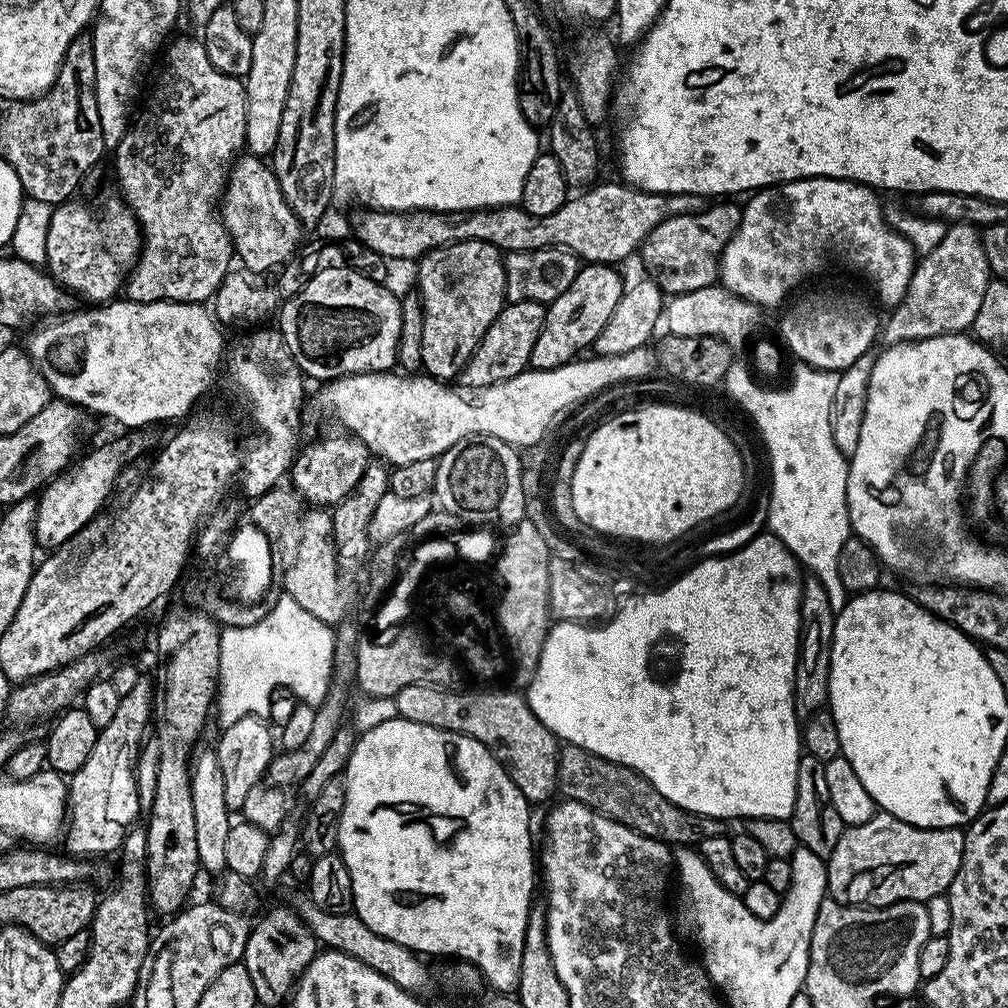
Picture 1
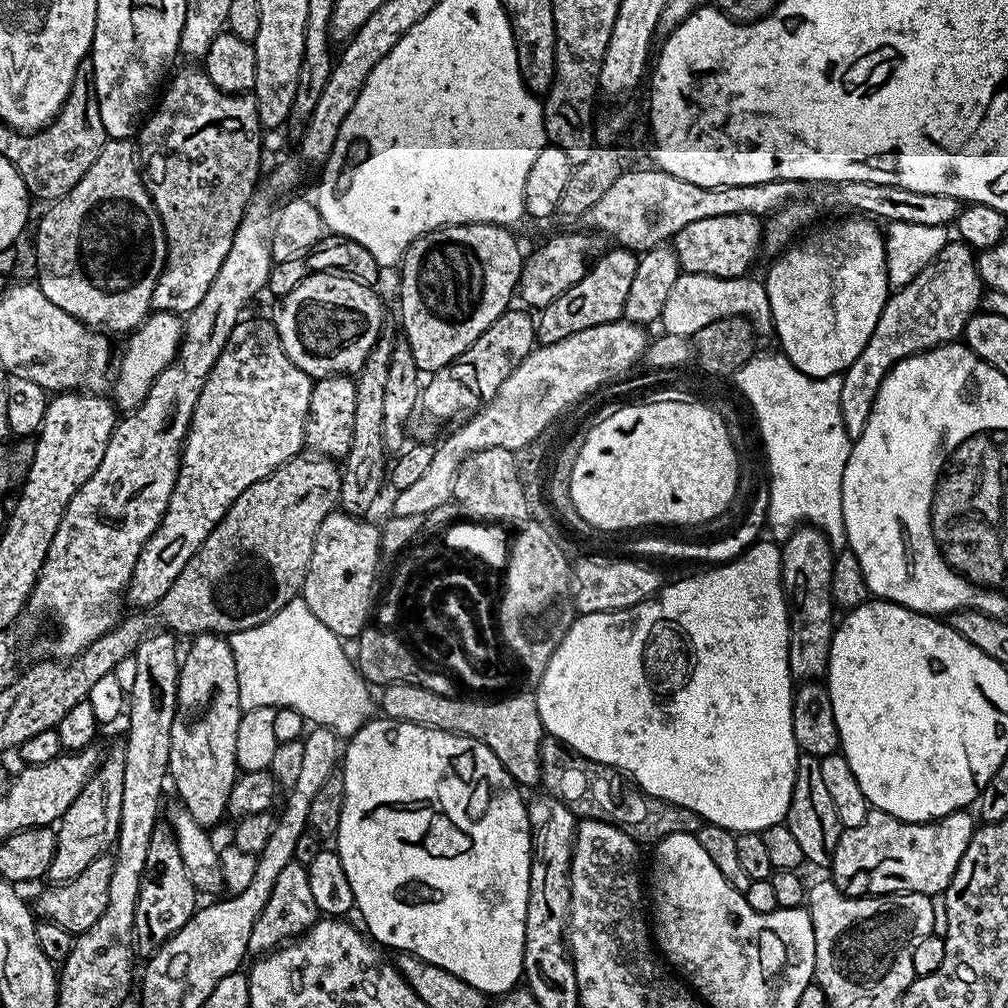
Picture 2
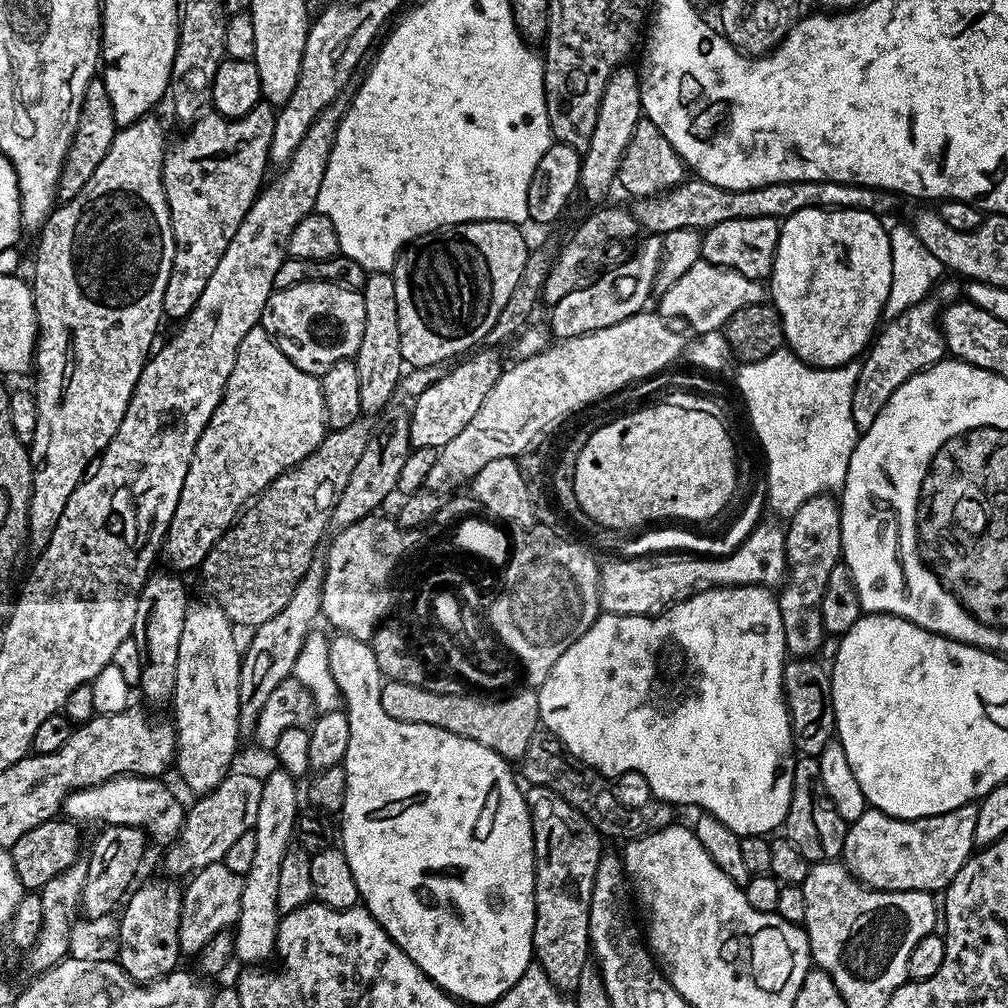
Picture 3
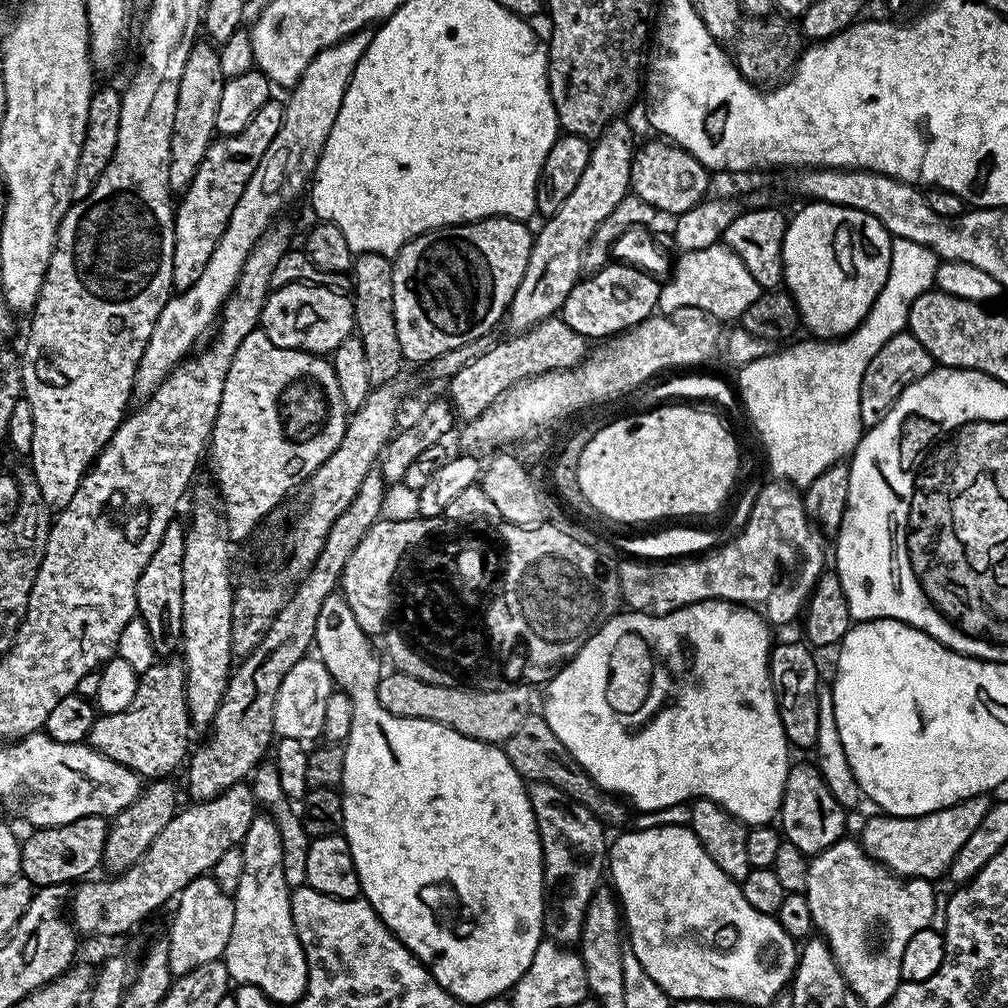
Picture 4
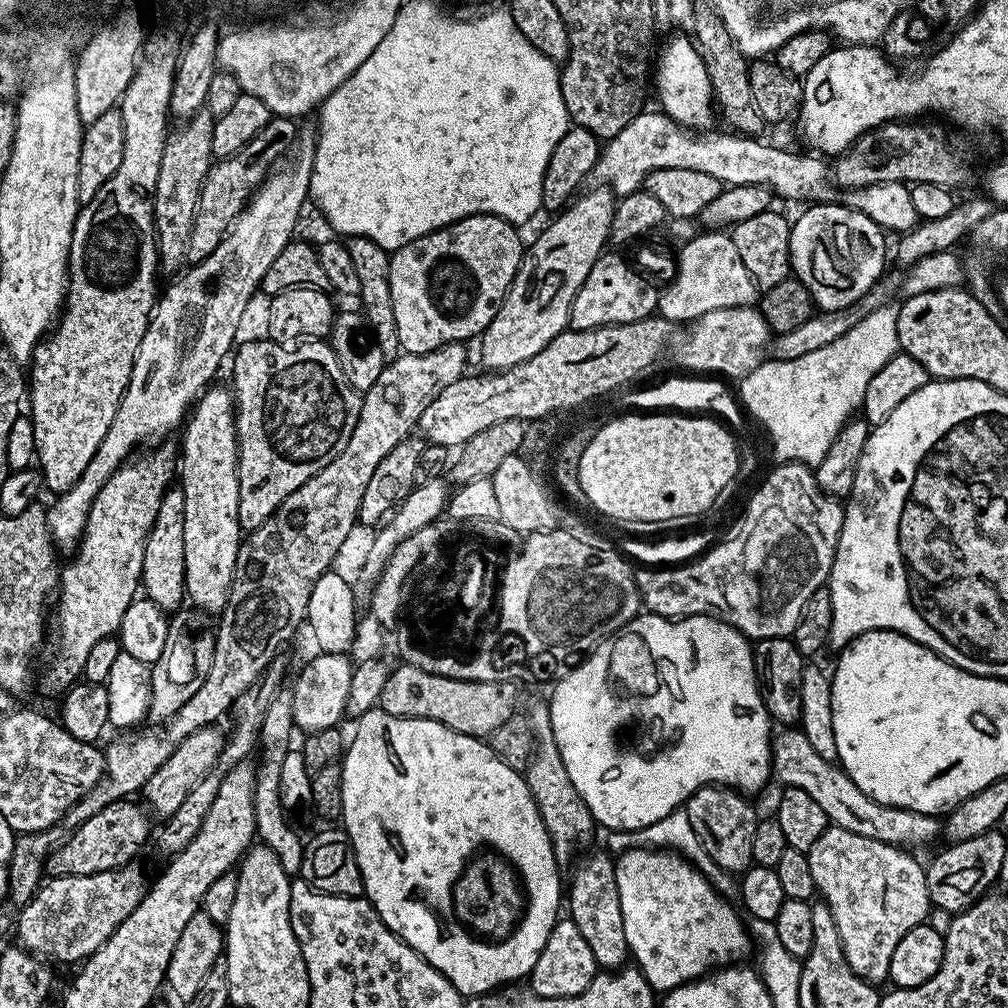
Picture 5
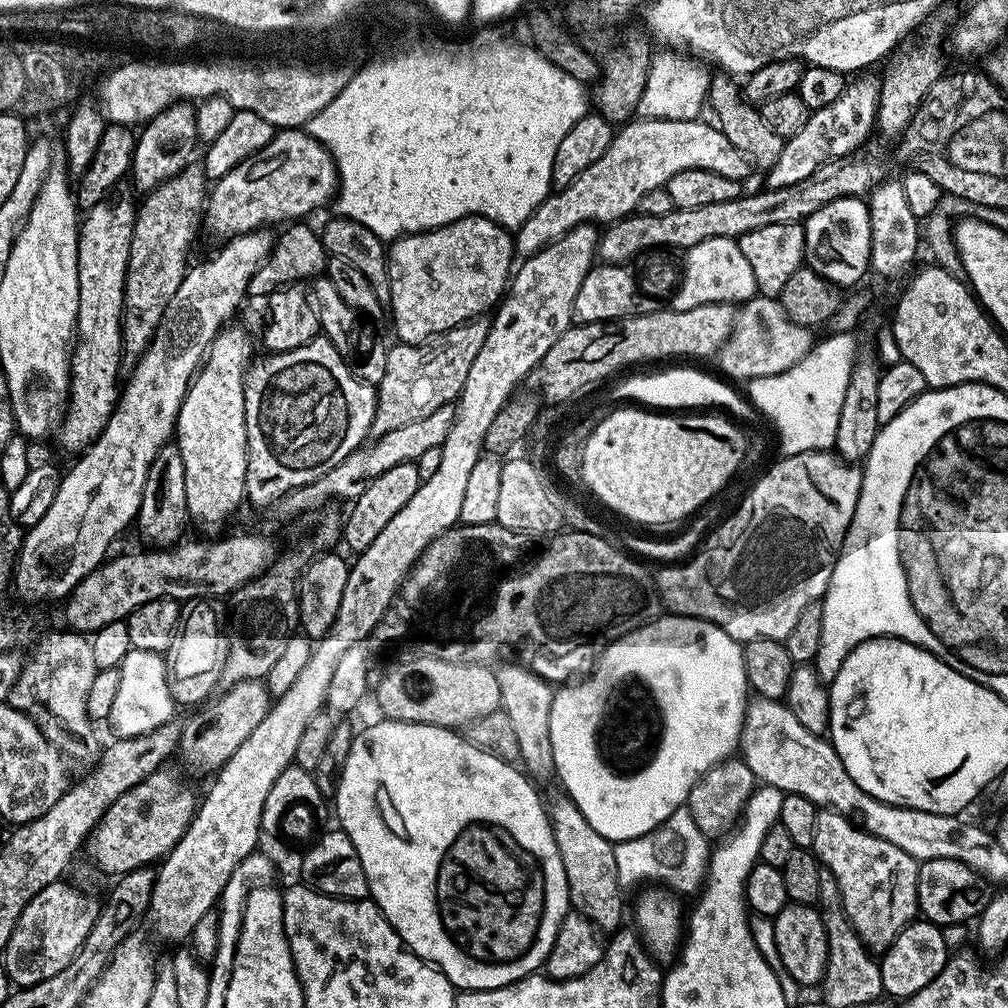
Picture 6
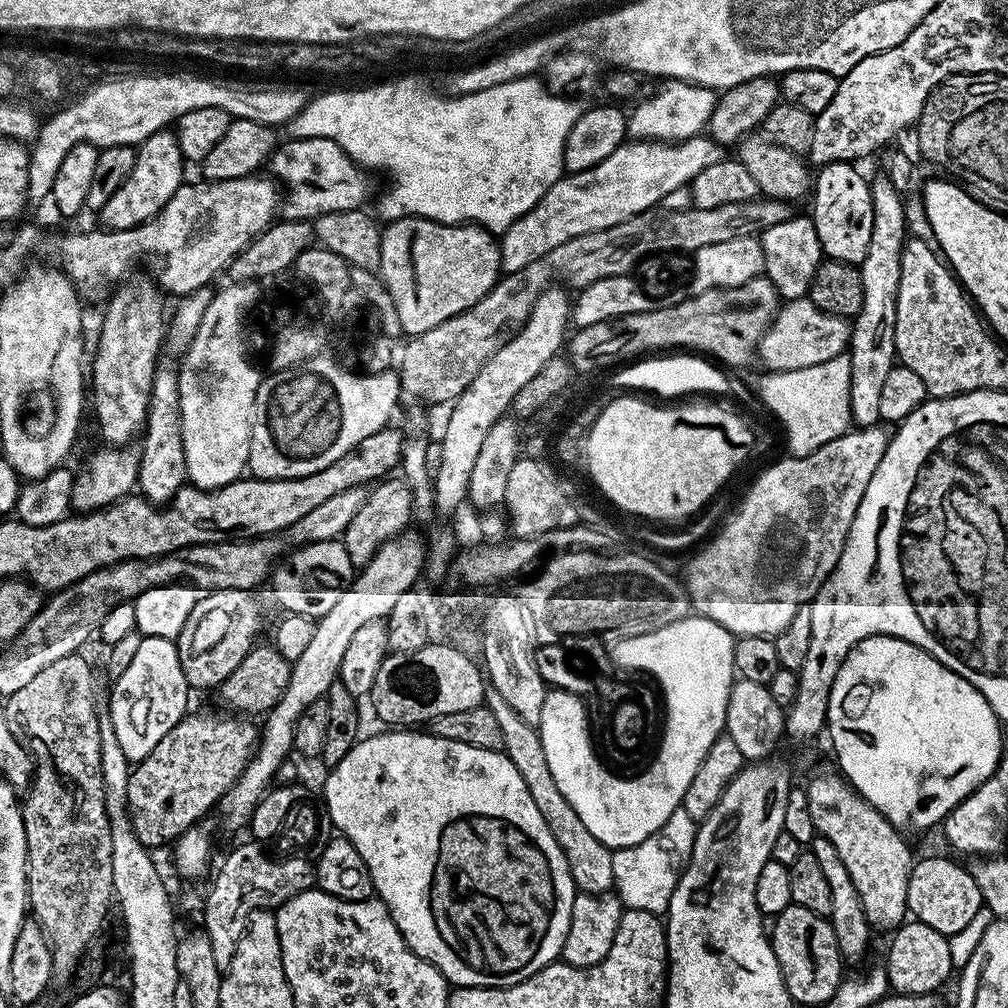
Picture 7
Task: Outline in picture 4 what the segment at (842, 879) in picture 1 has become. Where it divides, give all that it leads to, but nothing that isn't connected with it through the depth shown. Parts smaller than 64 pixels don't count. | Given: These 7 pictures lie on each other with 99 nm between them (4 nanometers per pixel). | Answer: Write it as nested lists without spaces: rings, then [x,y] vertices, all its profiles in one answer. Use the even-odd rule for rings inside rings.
[[[987,795],[971,796],[969,800],[934,810],[921,816],[889,816],[875,814],[864,824],[858,835],[858,843],[871,860],[876,860],[883,868],[895,876],[909,880],[935,881],[935,876],[943,877],[950,862],[962,850],[966,838],[978,830],[978,822],[986,818],[990,807]]]

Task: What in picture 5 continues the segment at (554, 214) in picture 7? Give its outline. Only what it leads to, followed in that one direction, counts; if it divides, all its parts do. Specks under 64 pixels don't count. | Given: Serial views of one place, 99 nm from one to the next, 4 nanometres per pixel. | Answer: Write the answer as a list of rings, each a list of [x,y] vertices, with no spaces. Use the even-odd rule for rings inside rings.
[[[645,110],[639,116],[635,116],[612,140],[603,145],[600,153],[600,161],[594,166],[591,179],[597,185],[607,186],[615,192],[617,197],[624,197],[642,188],[644,179],[654,170],[663,168],[681,168],[682,170],[702,170],[702,174],[710,174],[718,178],[721,185],[735,184],[765,184],[777,197],[784,200],[808,200],[804,202],[832,202],[837,199],[837,189],[830,179],[830,164],[823,155],[811,154],[812,156],[799,156],[796,152],[787,152],[784,148],[775,148],[772,144],[763,144],[760,138],[753,138],[743,134],[728,134],[723,136],[717,130],[708,130],[701,134],[699,131],[686,128],[677,124],[675,120],[665,116],[663,111]]]

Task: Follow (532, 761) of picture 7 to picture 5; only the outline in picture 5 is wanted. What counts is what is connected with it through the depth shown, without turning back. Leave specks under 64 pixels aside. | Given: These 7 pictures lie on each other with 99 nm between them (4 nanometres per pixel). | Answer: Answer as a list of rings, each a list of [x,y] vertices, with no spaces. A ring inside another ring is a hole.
[[[604,850],[582,860],[575,865],[577,868],[572,876],[572,885],[569,888],[567,885],[566,888],[567,915],[574,922],[574,926],[578,926],[582,938],[586,938],[586,943],[601,969],[623,968],[629,963],[630,953],[626,942],[626,929],[622,926],[622,902],[618,898],[616,861]]]

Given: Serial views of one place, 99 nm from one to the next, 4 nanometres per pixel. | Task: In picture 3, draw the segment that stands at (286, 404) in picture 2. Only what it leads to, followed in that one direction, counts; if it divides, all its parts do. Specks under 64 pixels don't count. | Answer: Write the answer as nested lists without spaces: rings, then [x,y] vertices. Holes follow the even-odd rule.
[[[263,326],[250,329],[246,338],[242,338],[242,346],[238,346],[234,370],[224,387],[224,396],[194,446],[190,470],[186,470],[186,482],[182,482],[182,494],[174,518],[170,518],[168,533],[164,535],[163,559],[168,559],[173,564],[171,567],[180,574],[184,574],[187,568],[199,569],[214,542],[218,542],[226,529],[235,524],[245,505],[287,468],[301,464],[323,442],[328,431],[326,402],[319,379],[306,370],[298,370]]]

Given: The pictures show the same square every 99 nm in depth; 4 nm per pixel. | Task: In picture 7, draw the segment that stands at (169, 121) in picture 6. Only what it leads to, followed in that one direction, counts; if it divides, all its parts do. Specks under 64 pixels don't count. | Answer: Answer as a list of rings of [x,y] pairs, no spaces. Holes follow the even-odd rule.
[[[165,130],[150,134],[150,138],[146,138],[136,148],[134,170],[130,170],[126,182],[122,182],[118,190],[114,190],[114,198],[110,198],[106,206],[98,209],[98,216],[104,223],[101,225],[105,229],[117,232],[118,230],[130,230],[148,220],[153,220],[164,209],[166,202],[174,198],[181,184],[185,183],[184,167],[186,167],[186,161],[178,146],[175,131]]]

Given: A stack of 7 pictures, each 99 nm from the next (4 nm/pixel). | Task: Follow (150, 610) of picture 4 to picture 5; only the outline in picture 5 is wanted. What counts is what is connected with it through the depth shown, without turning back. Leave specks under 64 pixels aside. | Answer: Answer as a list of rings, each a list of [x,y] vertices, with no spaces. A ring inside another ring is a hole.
[[[179,486],[169,487],[162,498],[162,506],[158,506],[158,518],[146,538],[146,550],[142,562],[142,592],[147,599],[155,602],[163,612],[172,614],[185,603],[184,591],[184,559],[186,558],[186,546],[182,543],[182,534],[186,527],[186,498],[184,491]]]

